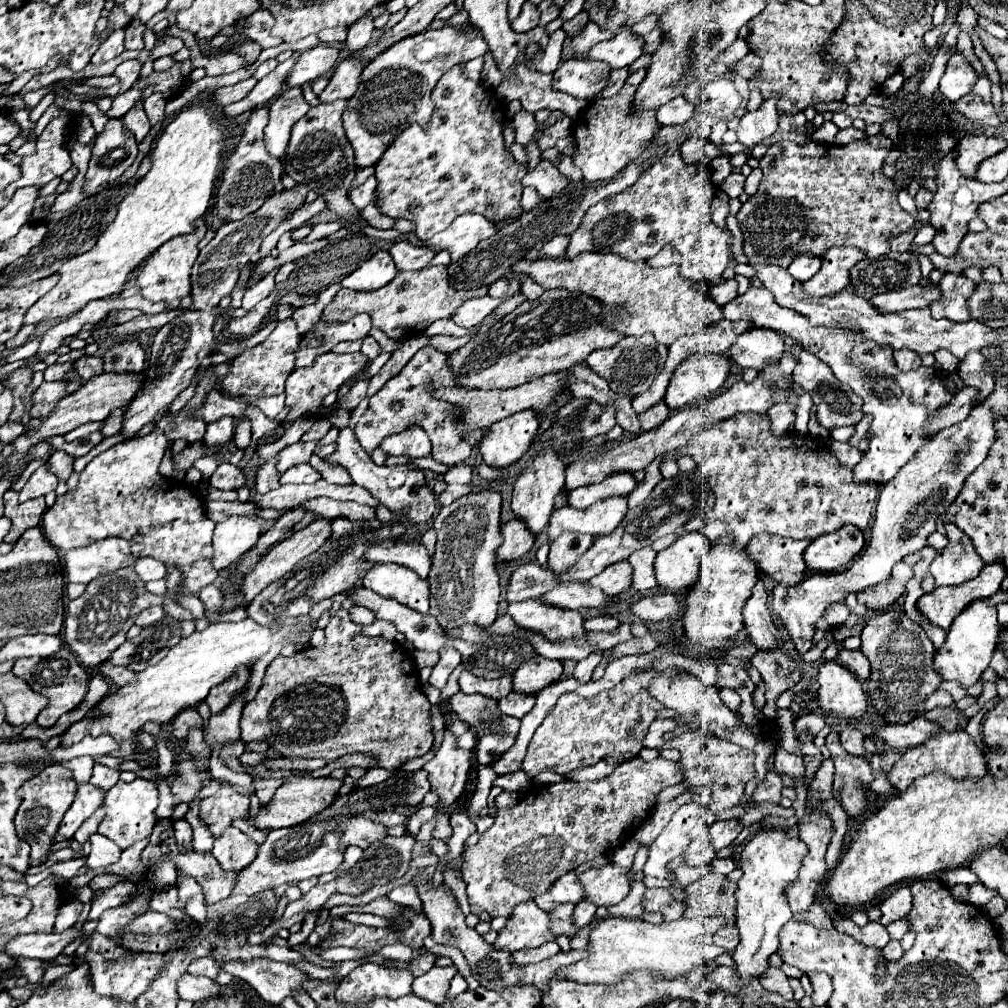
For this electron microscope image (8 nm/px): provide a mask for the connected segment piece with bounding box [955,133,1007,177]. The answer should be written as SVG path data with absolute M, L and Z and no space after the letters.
M967 133L957 145L955 163L965 177L975 177L979 163L983 159L1003 151L1005 147L1007 147L1007 143L1001 137L987 137L987 135L973 135L973 133L969 135Z

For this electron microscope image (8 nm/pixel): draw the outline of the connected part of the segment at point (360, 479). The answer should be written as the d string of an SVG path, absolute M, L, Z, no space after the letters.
M347 427L341 429L339 439L337 439L337 451L333 455L329 455L327 461L343 465L349 471L355 485L365 487L389 511L393 511L397 515L407 515L407 519L415 525L427 523L433 517L435 509L437 509L435 495L427 487L421 469L409 469L405 465L397 465L397 467L379 467L379 465L375 465L371 461L371 457L367 455L367 451L359 445L359 441L355 437L355 431L351 431Z

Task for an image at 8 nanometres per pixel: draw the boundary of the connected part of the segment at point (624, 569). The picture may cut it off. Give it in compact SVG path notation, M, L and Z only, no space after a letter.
M629 561L613 563L603 573L589 579L589 585L599 587L607 595L623 593L623 591L627 591L631 587L631 583L633 583L633 567L629 565Z

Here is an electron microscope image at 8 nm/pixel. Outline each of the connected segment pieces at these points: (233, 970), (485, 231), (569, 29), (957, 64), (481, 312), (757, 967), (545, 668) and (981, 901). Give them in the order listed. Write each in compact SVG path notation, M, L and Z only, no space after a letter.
M249 959L249 961L229 961L221 965L229 975L249 983L265 1003L279 1005L293 991L303 991L303 981L309 977L289 963L277 963L271 959Z
M461 215L457 217L445 231L433 235L425 245L429 247L441 247L451 253L451 261L459 261L471 249L479 245L479 241L489 239L491 235L497 233L495 223L487 221L481 215Z
M581 11L577 17L573 17L571 21L565 21L563 23L563 31L567 33L567 37L575 37L585 25L587 25L587 11Z
M957 51L949 59L949 65L947 65L947 71L941 79L939 89L949 101L959 101L963 95L967 95L973 89L977 79L979 79L979 75L973 69L973 65Z
M481 297L481 299L471 299L465 301L453 315L451 319L459 325L459 327L475 327L477 323L481 323L497 305L501 303L501 299L493 299L493 297Z
M783 829L759 831L745 843L739 855L743 877L737 881L739 889L735 891L739 944L733 951L733 961L743 979L761 979L769 967L769 955L779 947L777 933L791 919L785 889L795 883L803 855L807 855L807 845L803 845L799 837L787 837Z
M541 655L531 657L529 661L521 663L513 675L513 691L533 695L545 689L547 685L559 681L563 673L561 661L551 661Z
M975 883L969 887L969 901L975 903L975 907L983 907L989 899L993 899L993 895L997 895L997 893L985 889L981 883Z

